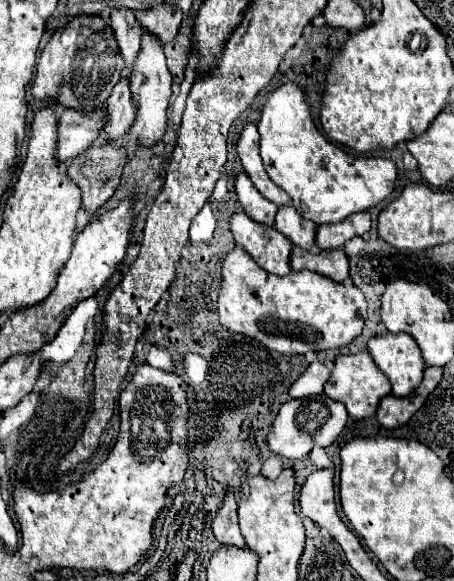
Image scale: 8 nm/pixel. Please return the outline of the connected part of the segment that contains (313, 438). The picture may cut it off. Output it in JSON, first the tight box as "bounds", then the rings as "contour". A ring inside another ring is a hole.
{"bounds":[268,394,348,458],"contour":[[[326,394],[308,396],[308,398],[292,398],[280,406],[280,412],[274,420],[274,432],[268,436],[268,448],[270,452],[284,456],[284,458],[302,458],[306,456],[314,446],[330,446],[338,434],[344,430],[348,422],[346,406],[340,402],[328,398]]]}

